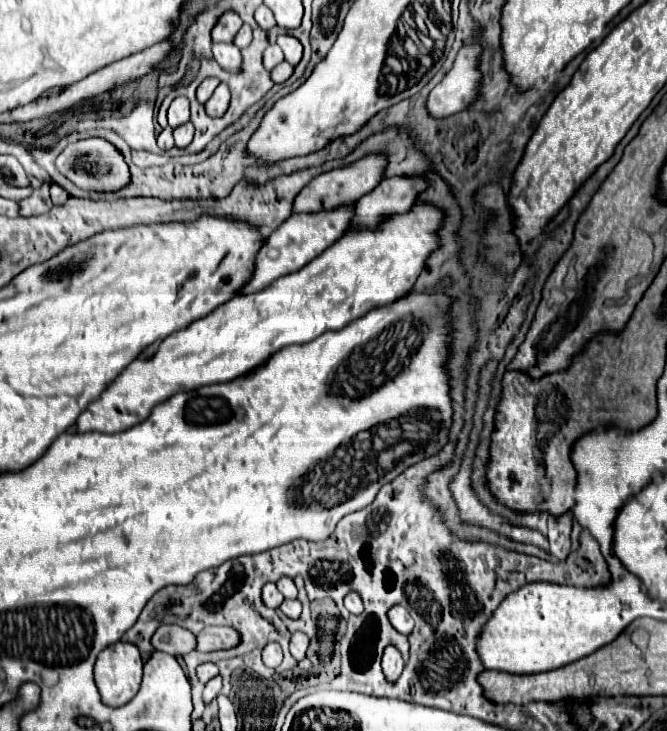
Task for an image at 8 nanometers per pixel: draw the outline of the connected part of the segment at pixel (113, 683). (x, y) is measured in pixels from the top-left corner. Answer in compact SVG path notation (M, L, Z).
M115 642L95 662L95 684L107 706L127 704L139 690L143 660L135 644Z

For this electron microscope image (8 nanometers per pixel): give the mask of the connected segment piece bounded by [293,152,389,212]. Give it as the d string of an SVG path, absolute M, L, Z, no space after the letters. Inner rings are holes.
M377 152L377 154L367 154L365 158L353 162L345 168L335 168L335 170L319 174L317 178L311 180L311 184L307 184L299 192L299 196L295 198L295 210L293 212L315 212L315 210L327 210L327 208L331 210L331 206L339 206L343 202L357 202L363 194L373 190L383 180L387 164L389 164L387 154Z

